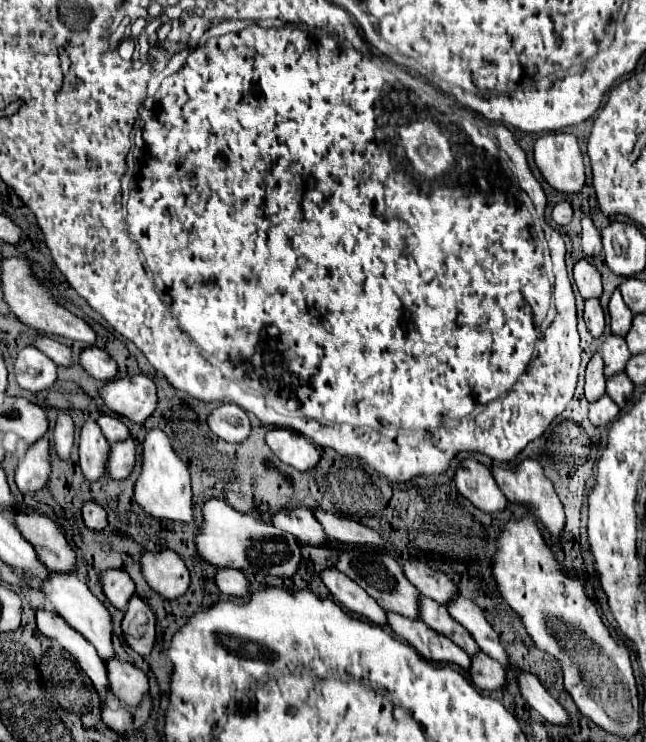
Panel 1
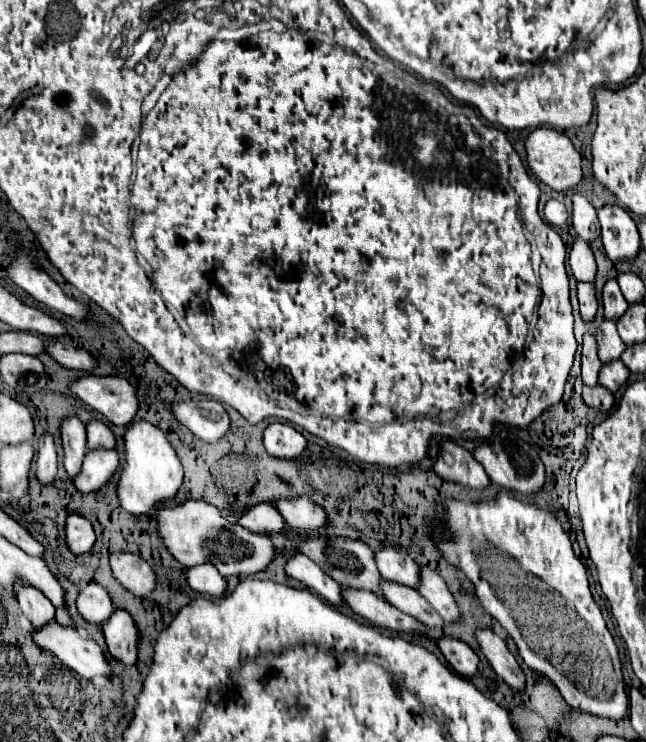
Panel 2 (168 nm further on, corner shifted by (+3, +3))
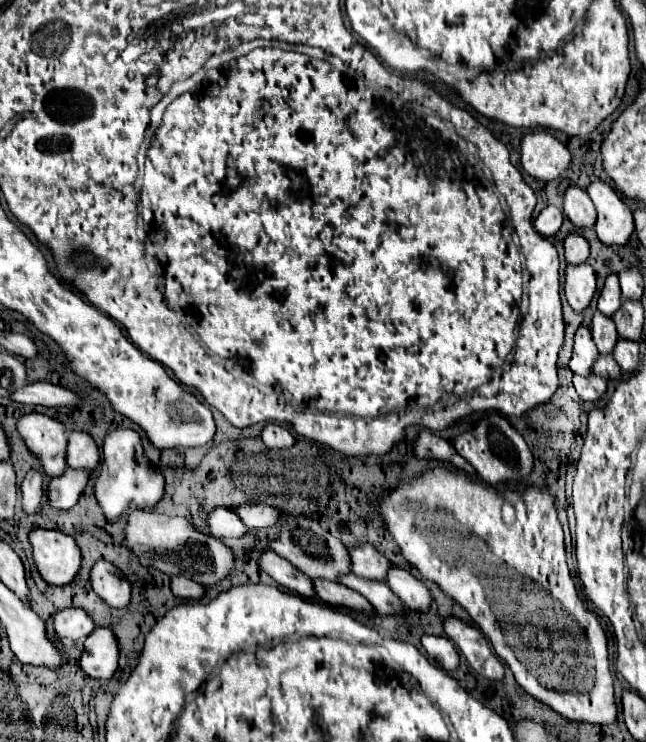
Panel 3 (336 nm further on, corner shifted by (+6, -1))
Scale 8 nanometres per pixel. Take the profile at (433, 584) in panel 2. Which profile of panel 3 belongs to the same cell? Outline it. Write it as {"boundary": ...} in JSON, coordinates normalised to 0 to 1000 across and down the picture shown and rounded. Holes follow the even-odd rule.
{"boundary":[[[607,764],[601,772],[601,791],[625,810],[632,821],[647,823],[647,826],[656,826],[666,821],[669,802],[663,791],[656,788],[653,780],[641,778],[635,770]]]}

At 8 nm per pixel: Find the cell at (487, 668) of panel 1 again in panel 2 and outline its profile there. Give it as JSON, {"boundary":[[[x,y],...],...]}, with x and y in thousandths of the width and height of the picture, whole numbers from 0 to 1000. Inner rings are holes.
{"boundary":[[[683,858],[683,861],[676,861],[676,872],[704,907],[711,907],[717,912],[732,912],[738,907],[741,885],[723,867],[701,861],[701,858]]]}

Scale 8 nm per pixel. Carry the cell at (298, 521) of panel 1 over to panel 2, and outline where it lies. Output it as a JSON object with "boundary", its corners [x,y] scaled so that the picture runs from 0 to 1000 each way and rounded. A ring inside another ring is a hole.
{"boundary":[[[401,678],[382,686],[370,697],[370,708],[395,718],[416,718],[416,721],[432,718],[441,710],[441,705],[432,699],[432,691],[416,678]]]}

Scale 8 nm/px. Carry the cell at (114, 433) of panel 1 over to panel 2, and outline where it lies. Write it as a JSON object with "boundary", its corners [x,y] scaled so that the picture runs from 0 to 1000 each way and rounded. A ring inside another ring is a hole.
{"boundary":[[[138,567],[135,570],[135,605],[175,605],[178,589],[172,578],[156,567]]]}

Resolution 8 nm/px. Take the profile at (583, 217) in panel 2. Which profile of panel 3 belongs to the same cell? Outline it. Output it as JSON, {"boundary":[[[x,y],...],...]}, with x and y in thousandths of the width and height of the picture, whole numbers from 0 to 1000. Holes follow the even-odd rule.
{"boundary":[[[882,249],[873,260],[873,290],[895,309],[916,309],[923,301],[923,282],[910,260],[898,252]]]}

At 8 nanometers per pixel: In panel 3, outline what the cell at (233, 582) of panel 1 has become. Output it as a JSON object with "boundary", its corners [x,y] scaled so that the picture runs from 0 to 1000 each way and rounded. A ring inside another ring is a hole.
{"boundary":[[[266,775],[263,791],[276,807],[313,807],[319,799],[319,794],[310,786],[303,786],[285,775]]]}

